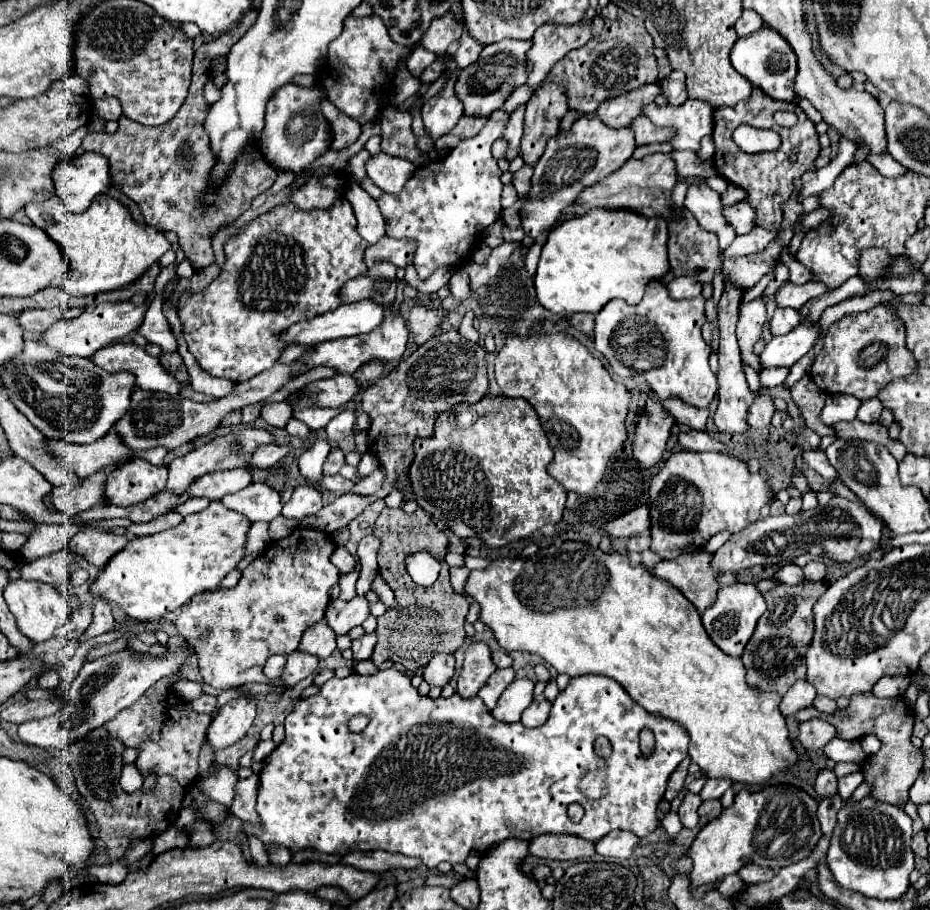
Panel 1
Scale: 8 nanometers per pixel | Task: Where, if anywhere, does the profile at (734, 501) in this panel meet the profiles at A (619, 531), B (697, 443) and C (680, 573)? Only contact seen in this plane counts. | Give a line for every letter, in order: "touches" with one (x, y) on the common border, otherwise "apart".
A: touches (649, 519)
B: touches (702, 451)
C: touches (682, 553)

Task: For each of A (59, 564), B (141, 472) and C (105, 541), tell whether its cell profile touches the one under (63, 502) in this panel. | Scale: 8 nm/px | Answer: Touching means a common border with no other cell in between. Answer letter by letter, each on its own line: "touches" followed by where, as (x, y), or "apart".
A: apart
B: touches (104, 482)
C: apart

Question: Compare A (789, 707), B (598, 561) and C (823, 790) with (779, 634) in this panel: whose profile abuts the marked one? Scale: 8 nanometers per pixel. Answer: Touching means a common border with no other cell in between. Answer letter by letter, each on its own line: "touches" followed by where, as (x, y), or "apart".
A: touches (792, 685)
B: touches (753, 687)
C: apart

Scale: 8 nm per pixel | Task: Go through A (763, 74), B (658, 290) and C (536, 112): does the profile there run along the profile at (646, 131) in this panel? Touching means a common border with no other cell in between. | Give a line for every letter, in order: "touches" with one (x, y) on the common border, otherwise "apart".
A: apart
B: apart
C: apart

